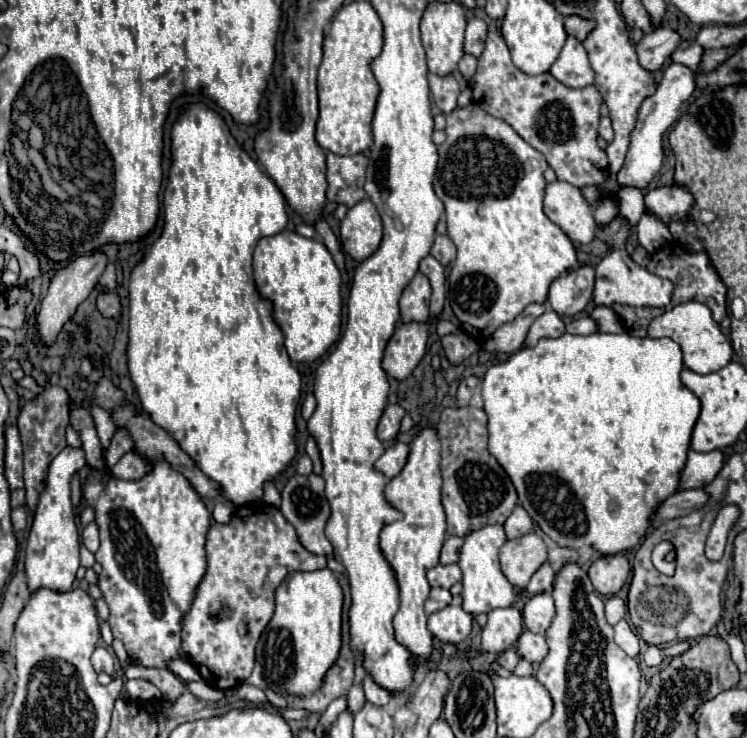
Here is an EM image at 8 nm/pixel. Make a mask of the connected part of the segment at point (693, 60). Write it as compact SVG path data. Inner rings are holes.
M688 40L688 48L674 50L672 62L680 62L680 64L686 64L688 68L696 70L698 62L700 62L700 54L702 54L702 46L696 40Z

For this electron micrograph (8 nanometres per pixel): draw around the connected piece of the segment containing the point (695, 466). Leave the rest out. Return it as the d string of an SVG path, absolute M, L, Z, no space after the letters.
M690 450L686 466L680 476L680 488L688 490L710 484L716 478L718 470L722 470L722 466L724 466L724 456L720 450L712 450L712 452Z

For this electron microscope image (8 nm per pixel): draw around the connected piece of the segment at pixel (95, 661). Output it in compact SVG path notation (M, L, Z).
M96 648L92 654L92 666L96 672L114 674L114 654L108 648Z

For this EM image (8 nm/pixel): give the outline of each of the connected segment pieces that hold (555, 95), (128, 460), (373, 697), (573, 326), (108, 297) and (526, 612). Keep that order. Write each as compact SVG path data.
M496 34L494 40L486 40L486 48L478 58L478 70L474 74L474 104L488 114L506 120L532 148L542 152L558 180L570 182L578 188L584 188L584 184L604 188L608 180L608 158L598 146L598 108L602 96L594 86L568 88L548 72L540 76L524 74L514 66L502 34Z
M126 452L122 456L122 462L118 462L118 464L112 466L112 474L116 478L122 478L122 480L138 480L138 478L144 478L146 474L150 474L150 470L152 470L152 466L148 462L144 462L134 452Z
M366 674L366 678L364 678L364 694L366 694L366 700L374 706L386 706L394 698L394 694L390 694L386 688L378 686L370 678L370 674Z
M578 318L578 320L572 320L572 322L566 326L566 332L568 332L568 334L578 334L578 336L594 334L594 332L596 332L596 322L594 322L592 318Z
M100 292L100 296L98 296L98 310L106 318L118 318L120 310L122 310L118 294L114 294L114 292Z
M536 594L534 598L530 598L522 610L524 616L524 624L526 630L534 632L534 634L546 634L546 630L550 628L550 622L554 620L554 598L550 594Z

